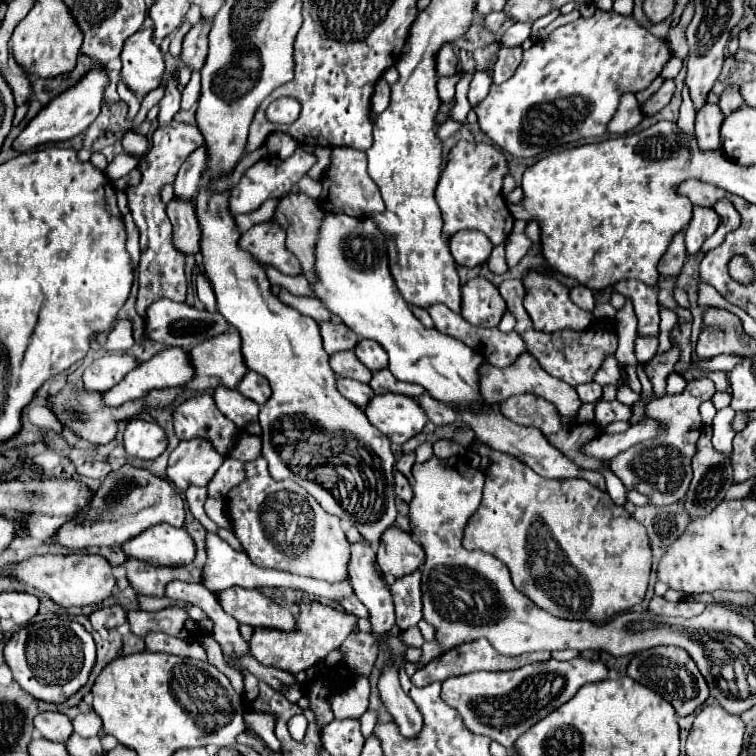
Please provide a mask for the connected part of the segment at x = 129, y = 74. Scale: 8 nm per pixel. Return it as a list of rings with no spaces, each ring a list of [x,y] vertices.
[[[152,28],[140,30],[126,40],[120,54],[122,82],[138,96],[144,98],[150,90],[162,84],[164,58],[160,48],[152,40]]]

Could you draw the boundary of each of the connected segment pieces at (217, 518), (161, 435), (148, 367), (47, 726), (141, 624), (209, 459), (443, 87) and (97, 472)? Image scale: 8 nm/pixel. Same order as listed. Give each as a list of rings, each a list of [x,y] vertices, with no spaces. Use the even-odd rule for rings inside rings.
[[[208,498],[208,502],[206,502],[206,514],[208,514],[220,528],[232,530],[230,518],[228,518],[228,514],[226,514],[226,504],[224,504],[224,500],[212,500],[212,498]]]
[[[132,420],[124,430],[124,448],[132,458],[156,460],[168,448],[166,432],[154,422]]]
[[[166,348],[128,372],[124,380],[118,386],[106,390],[102,398],[108,406],[120,406],[128,400],[146,396],[154,388],[182,386],[192,378],[192,374],[194,370],[186,352],[182,348]]]
[[[42,712],[34,718],[34,726],[52,742],[66,742],[72,736],[72,722],[62,712]]]
[[[164,608],[158,612],[144,610],[128,612],[130,630],[138,636],[146,636],[148,632],[166,632],[172,636],[180,636],[188,620],[190,618],[182,608]]]
[[[182,440],[168,460],[168,478],[178,490],[188,490],[190,486],[208,486],[216,470],[224,462],[210,442],[206,440]]]
[[[448,76],[448,78],[438,78],[438,94],[442,102],[450,102],[454,98],[454,86],[458,82],[458,76]]]
[[[92,460],[92,462],[86,462],[86,464],[76,466],[76,472],[78,472],[80,476],[88,476],[88,478],[96,478],[96,480],[104,480],[104,478],[112,472],[112,468],[110,468],[110,464],[106,464],[106,462]]]

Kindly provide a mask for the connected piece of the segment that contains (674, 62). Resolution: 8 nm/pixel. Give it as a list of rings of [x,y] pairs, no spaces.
[[[672,58],[672,60],[666,64],[666,68],[662,70],[660,76],[662,76],[664,80],[674,80],[680,70],[682,70],[682,60],[680,60],[680,58]]]

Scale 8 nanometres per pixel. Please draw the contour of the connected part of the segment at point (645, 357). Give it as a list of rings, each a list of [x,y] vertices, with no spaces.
[[[636,338],[636,358],[638,362],[648,362],[650,356],[656,354],[658,350],[658,338]]]

